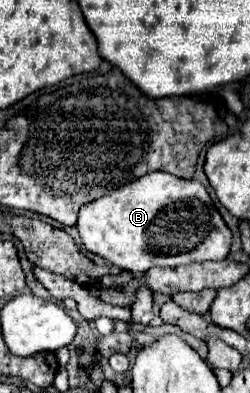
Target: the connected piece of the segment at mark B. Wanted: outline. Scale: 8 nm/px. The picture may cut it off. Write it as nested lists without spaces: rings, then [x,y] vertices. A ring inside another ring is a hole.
[[[150,172],[130,184],[120,186],[118,190],[90,202],[80,208],[78,214],[78,232],[88,252],[102,256],[108,264],[114,264],[132,274],[142,274],[152,266],[182,266],[190,262],[206,260],[224,260],[232,246],[232,232],[222,220],[220,212],[210,200],[210,194],[198,180],[178,178],[166,172]]]

